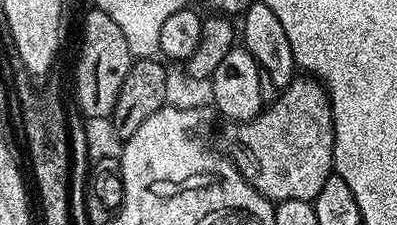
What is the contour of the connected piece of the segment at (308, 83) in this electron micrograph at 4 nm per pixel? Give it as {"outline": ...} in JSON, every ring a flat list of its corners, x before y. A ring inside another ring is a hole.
{"outline":[[300,75,283,88,279,98,269,104,251,121,244,123,240,131,240,139,250,145,252,153,264,167,260,177,250,177,249,183,260,195,268,198,269,202,277,203,282,200,306,200,315,202,318,193,326,185,333,172,333,115,332,104,328,99,327,88,314,77]]}

